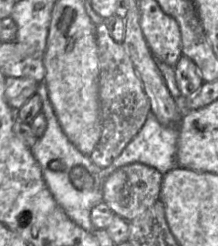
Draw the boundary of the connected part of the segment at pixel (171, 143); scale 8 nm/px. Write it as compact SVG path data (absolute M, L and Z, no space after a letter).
M150 115L141 131L125 147L114 162L99 170L101 187L115 170L132 163L142 163L158 170L162 175L177 166L176 152L179 126L163 126Z

